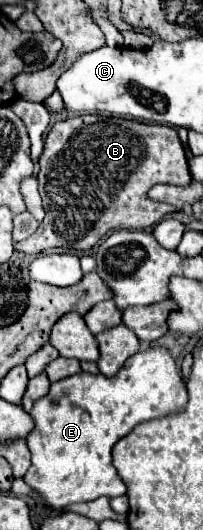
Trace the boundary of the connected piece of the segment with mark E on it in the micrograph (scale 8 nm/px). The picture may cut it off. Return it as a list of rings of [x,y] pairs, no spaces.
[[[147,348],[127,358],[125,366],[111,378],[103,374],[87,374],[79,372],[77,376],[63,378],[61,382],[51,384],[51,390],[45,398],[37,400],[31,418],[35,428],[25,438],[31,450],[31,466],[23,476],[25,484],[33,488],[45,506],[55,512],[61,512],[65,506],[73,502],[89,502],[101,496],[115,498],[125,494],[125,484],[121,482],[117,470],[111,464],[111,448],[117,440],[127,436],[137,424],[149,422],[153,418],[163,418],[177,414],[187,404],[187,388],[177,370],[175,360],[165,348]]]

